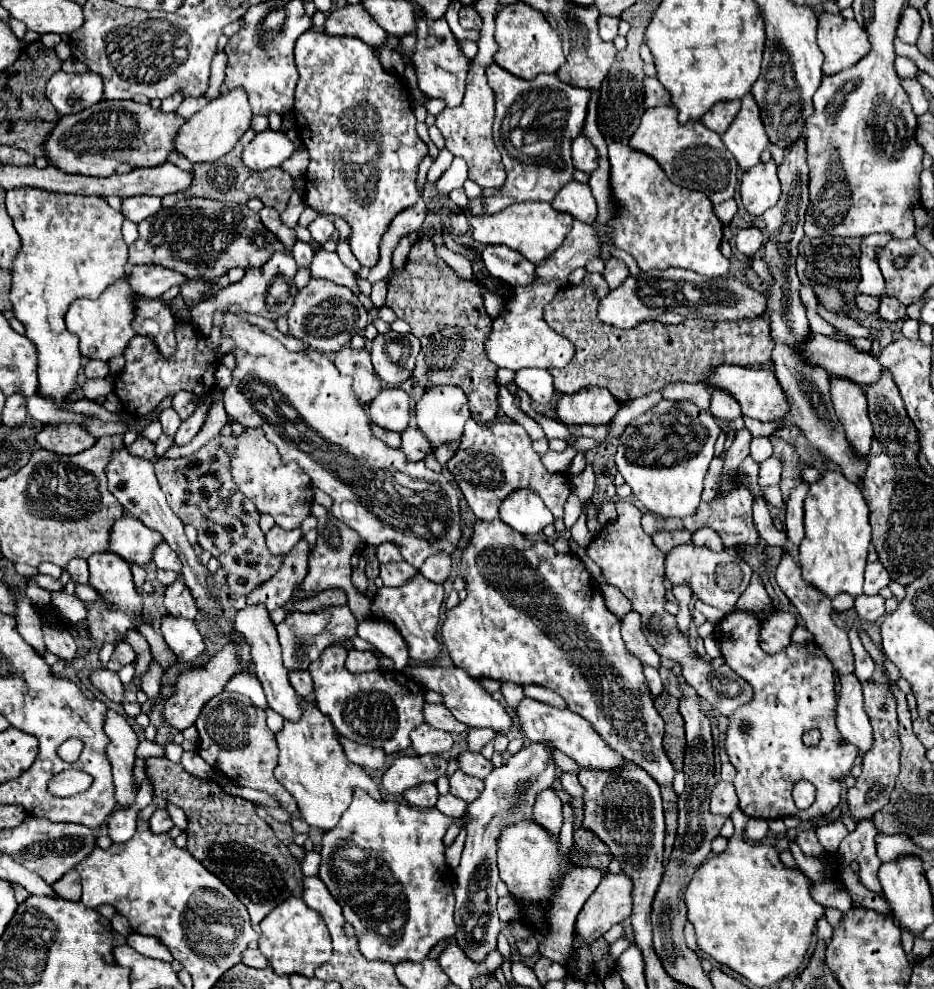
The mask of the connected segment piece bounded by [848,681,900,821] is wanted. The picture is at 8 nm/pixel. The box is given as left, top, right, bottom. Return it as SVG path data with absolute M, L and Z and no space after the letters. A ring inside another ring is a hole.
M862 683L864 685L864 709L874 725L874 747L864 755L862 775L856 779L856 785L848 789L848 807L850 815L858 821L870 819L880 807L890 799L896 779L900 772L900 739L898 739L898 721L896 721L896 699L890 693L888 685L882 683Z

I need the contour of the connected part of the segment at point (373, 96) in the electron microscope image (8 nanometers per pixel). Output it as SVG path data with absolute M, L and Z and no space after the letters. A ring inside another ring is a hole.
M308 29L298 37L294 57L300 73L294 91L294 117L302 141L310 151L304 201L316 211L344 217L352 227L352 253L362 267L372 269L380 259L380 241L394 215L420 199L420 189L416 185L418 165L422 157L426 157L428 145L414 129L416 117L412 113L410 93L400 77L394 77L382 67L378 49L368 47L360 39L330 37Z

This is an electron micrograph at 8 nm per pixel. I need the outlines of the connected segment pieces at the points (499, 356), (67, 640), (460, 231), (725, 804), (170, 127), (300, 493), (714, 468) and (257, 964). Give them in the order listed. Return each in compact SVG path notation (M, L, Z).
M574 219L572 231L566 235L564 243L560 249L556 249L544 263L536 265L536 281L526 287L514 287L514 297L506 303L502 309L502 315L494 319L492 333L486 341L486 353L490 361L494 361L498 367L506 367L512 371L524 369L524 367L540 367L540 369L564 369L572 357L574 357L574 347L572 343L558 335L542 317L544 307L554 299L556 291L568 283L568 275L584 267L590 259L600 255L600 235L594 223L580 223Z
M44 625L44 641L48 651L58 655L66 663L72 663L76 659L76 643L64 629L56 625Z
M460 211L460 213L452 215L452 219L450 219L450 225L452 225L452 233L456 233L456 235L464 235L464 233L470 229L468 213L466 213L466 211Z
M718 781L710 793L710 811L728 817L736 809L738 809L738 799L736 799L734 785L726 781Z
M102 99L80 113L64 115L60 119L56 131L52 131L46 141L46 157L52 165L66 173L92 177L108 177L116 173L120 163L128 163L136 169L156 167L162 165L174 151L174 141L184 121L186 119L178 113L164 113L162 109L154 109L150 105Z
M260 427L246 429L236 437L236 451L232 451L230 459L230 475L236 479L236 487L240 493L248 495L256 505L256 511L274 517L278 527L296 529L308 515L312 507L312 483L298 463L282 463L276 445L270 443Z
M714 459L710 463L710 469L706 473L706 479L704 479L704 501L710 501L714 495L716 495L716 489L720 485L720 475L722 475L722 459Z
M248 949L244 951L244 957L242 957L242 963L254 967L254 969L262 969L262 967L270 967L268 959L264 959L264 955L260 953L260 949Z

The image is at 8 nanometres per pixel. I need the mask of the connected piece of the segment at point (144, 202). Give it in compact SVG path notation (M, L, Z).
M128 197L122 199L122 215L134 223L144 221L148 215L156 215L160 211L162 199L160 197Z

